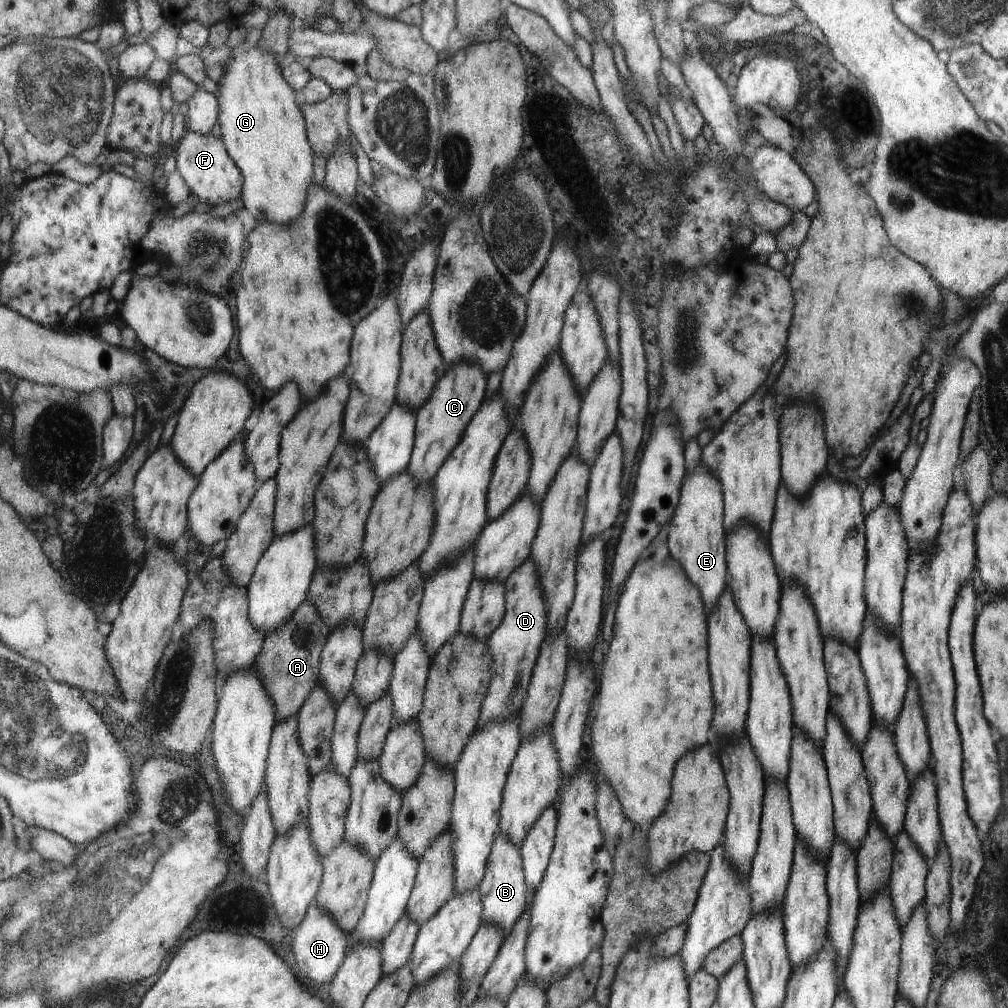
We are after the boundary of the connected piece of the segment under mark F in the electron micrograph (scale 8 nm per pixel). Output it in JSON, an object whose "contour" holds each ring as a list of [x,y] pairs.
{"contour":[[[187,129],[185,136],[179,141],[177,146],[177,162],[179,172],[199,202],[206,201],[210,206],[216,207],[219,204],[242,198],[245,187],[245,173],[236,164],[236,160],[230,154],[223,137],[218,138],[216,134],[198,134]]]}

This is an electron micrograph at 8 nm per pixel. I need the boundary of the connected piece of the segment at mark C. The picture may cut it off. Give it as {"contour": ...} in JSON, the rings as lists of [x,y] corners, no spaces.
{"contour":[[[463,361],[450,369],[435,387],[433,394],[417,411],[417,440],[408,474],[426,485],[435,480],[438,470],[450,457],[452,450],[461,442],[464,432],[481,410],[488,387],[486,375],[475,363]]]}

